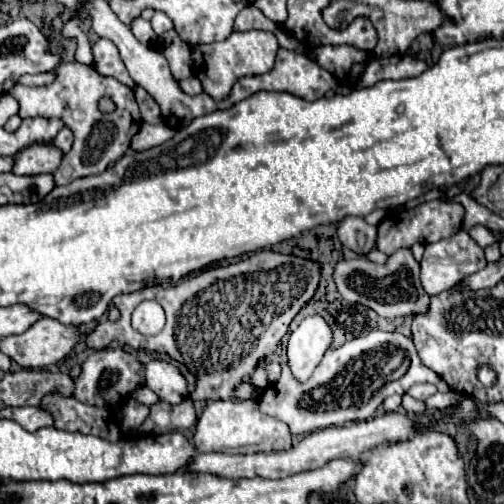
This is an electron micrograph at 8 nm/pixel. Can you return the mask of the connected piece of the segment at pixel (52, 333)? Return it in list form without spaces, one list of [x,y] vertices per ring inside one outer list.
[[[41,318],[27,332],[1,340],[1,352],[23,368],[45,368],[63,360],[79,340],[75,326]]]

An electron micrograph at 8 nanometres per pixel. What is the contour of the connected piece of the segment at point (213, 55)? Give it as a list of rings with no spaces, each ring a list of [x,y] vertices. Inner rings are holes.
[[[249,30],[249,32],[233,32],[223,42],[203,44],[193,48],[193,72],[201,80],[203,90],[213,100],[225,100],[231,94],[231,88],[235,86],[235,80],[243,76],[259,76],[263,72],[269,72],[275,66],[275,56],[279,52],[279,42],[275,34],[261,32],[261,30]]]

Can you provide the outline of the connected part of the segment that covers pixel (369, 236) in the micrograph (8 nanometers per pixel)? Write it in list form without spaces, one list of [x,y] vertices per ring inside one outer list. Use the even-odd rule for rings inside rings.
[[[347,216],[337,224],[337,238],[343,246],[353,250],[355,254],[363,254],[375,248],[377,226],[367,224],[359,216]]]

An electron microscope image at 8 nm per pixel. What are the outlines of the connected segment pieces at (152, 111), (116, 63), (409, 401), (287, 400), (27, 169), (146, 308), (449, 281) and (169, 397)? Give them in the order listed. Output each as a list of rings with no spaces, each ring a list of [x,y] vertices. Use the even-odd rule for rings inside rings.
[[[137,86],[134,90],[134,95],[139,106],[139,110],[141,110],[141,116],[143,116],[143,120],[145,120],[145,122],[149,122],[149,124],[159,124],[159,122],[163,122],[161,112],[159,112],[159,108],[157,108],[155,100],[149,96],[145,89]]]
[[[97,40],[97,44],[93,46],[93,66],[99,74],[103,76],[113,76],[119,82],[127,84],[129,88],[135,88],[135,82],[131,80],[121,56],[119,56],[119,48],[115,48],[115,44],[111,44],[111,40]]]
[[[409,394],[403,396],[403,408],[405,408],[405,412],[411,414],[411,416],[415,416],[415,414],[427,414],[427,412],[429,412],[427,406],[425,406],[425,402],[415,400],[415,398],[411,398]]]
[[[371,330],[369,334],[351,338],[337,348],[329,348],[307,382],[297,382],[287,364],[283,364],[281,378],[265,388],[259,408],[285,422],[291,428],[291,434],[305,436],[321,428],[367,420],[387,396],[405,394],[417,382],[437,384],[439,380],[441,378],[433,370],[421,364],[409,336],[401,332]]]
[[[37,144],[31,148],[25,148],[17,154],[13,174],[19,176],[35,176],[35,174],[53,174],[61,164],[61,152],[55,146]]]
[[[145,300],[141,302],[135,312],[133,312],[133,320],[131,320],[133,328],[145,336],[153,336],[159,334],[165,326],[165,312],[161,308],[159,302],[155,300]]]
[[[459,230],[455,236],[447,238],[447,240],[427,244],[423,260],[421,260],[421,284],[423,284],[425,292],[429,296],[437,296],[439,292],[453,288],[459,280],[463,280],[465,276],[479,270],[481,258],[485,258],[483,248],[465,230]]]
[[[151,360],[145,366],[145,384],[169,404],[179,404],[189,394],[187,378],[169,360]]]

